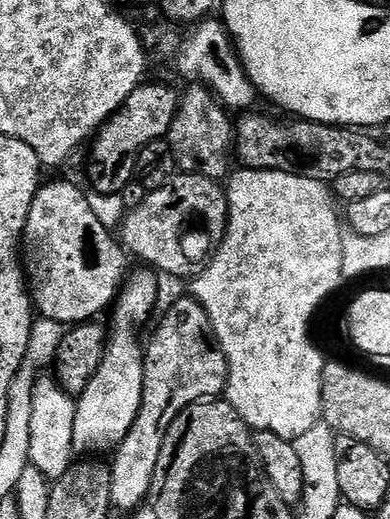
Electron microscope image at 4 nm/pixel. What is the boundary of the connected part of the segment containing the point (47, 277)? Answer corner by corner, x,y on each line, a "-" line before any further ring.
66,180
43,183
36,198
32,198
32,210
28,210
26,229
22,231
21,255
24,257
24,276
28,281
28,291
33,307
39,317
47,316
58,324
77,326
93,321
102,311
109,309
122,290
128,275
125,247
106,229
104,221
98,217
90,200
74,184

